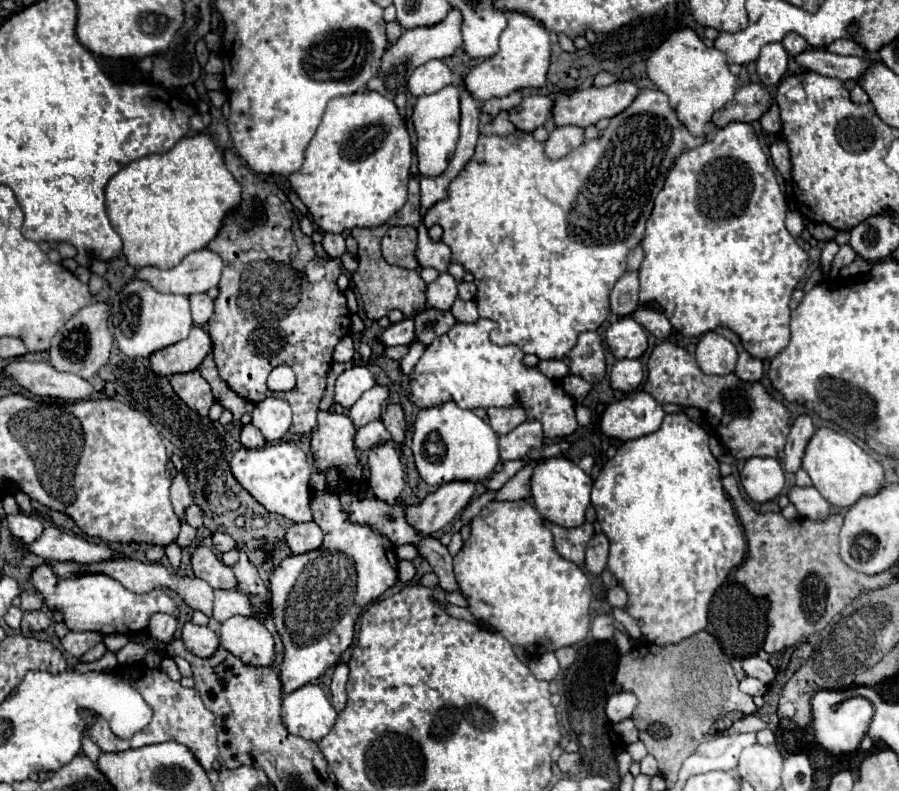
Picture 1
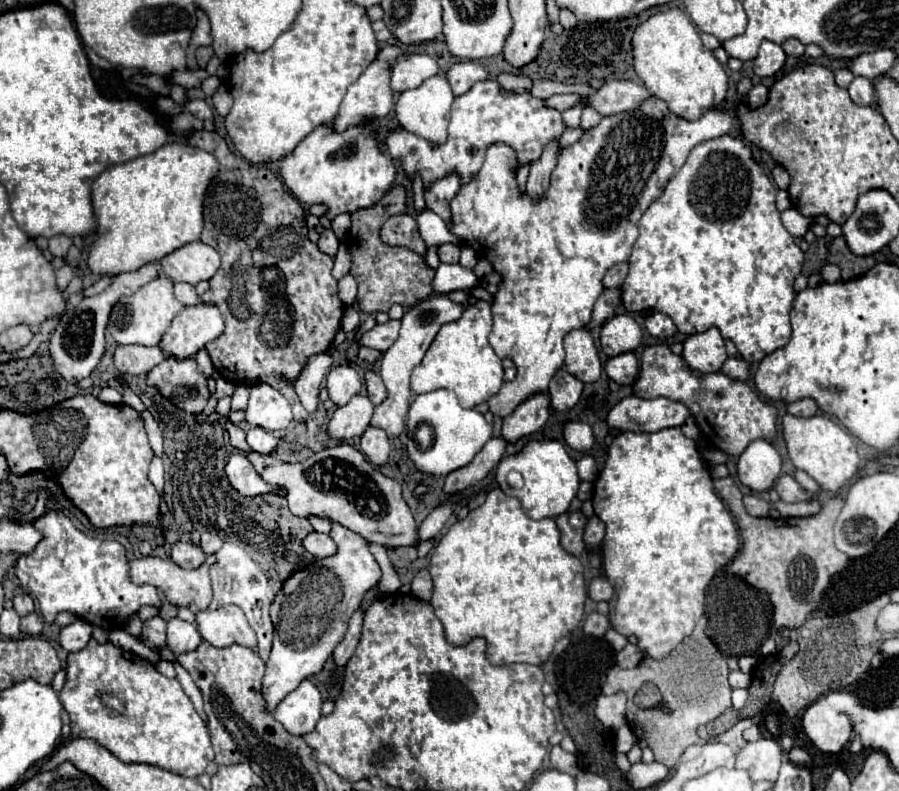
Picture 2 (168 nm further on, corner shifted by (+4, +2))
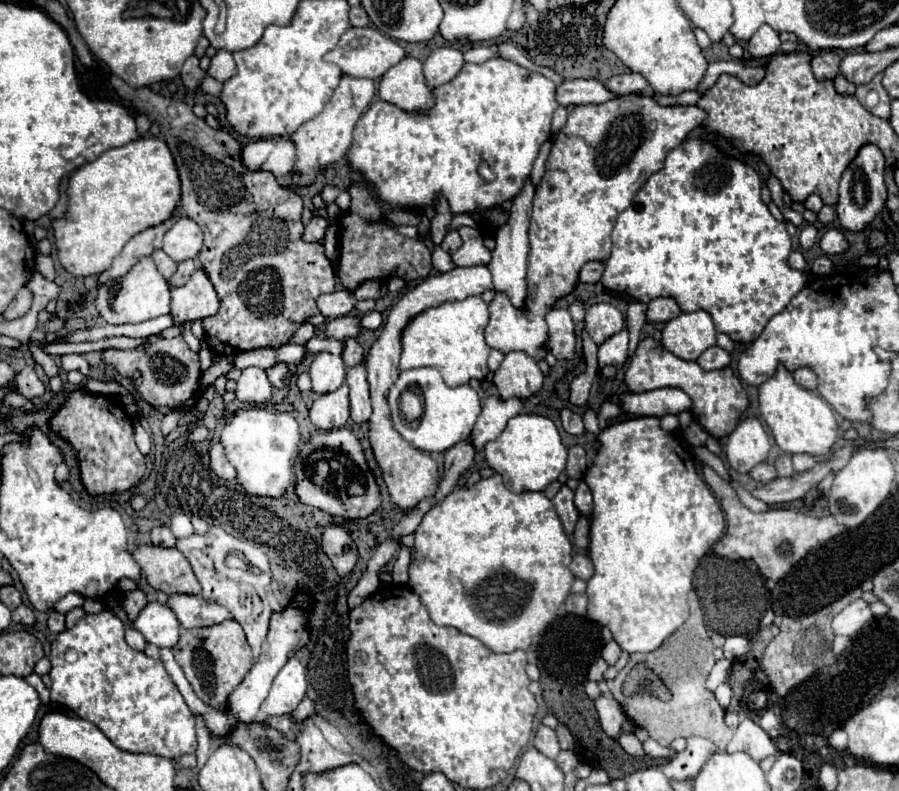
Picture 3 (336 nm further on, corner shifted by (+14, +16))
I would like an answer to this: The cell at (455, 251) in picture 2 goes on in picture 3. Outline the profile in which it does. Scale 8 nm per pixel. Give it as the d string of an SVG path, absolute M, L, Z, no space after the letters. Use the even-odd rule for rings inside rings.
M452 230L452 232L448 232L448 236L444 238L444 242L440 244L446 252L456 252L458 248L460 248L460 244L462 244L462 240L460 240L460 234L456 232L456 230Z

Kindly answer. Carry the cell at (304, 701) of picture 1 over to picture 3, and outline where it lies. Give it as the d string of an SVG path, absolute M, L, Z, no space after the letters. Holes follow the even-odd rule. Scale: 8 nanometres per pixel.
M290 658L274 678L268 698L262 702L260 712L264 716L290 714L306 696L306 672L298 658Z

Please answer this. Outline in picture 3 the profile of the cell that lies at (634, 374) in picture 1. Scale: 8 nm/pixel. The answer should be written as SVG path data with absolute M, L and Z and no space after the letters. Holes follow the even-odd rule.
M622 328L616 336L610 336L600 348L598 348L598 364L604 366L616 366L620 368L628 358L628 330Z

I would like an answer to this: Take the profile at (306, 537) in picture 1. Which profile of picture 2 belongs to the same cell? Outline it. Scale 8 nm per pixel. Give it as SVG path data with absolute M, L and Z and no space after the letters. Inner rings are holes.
M312 532L302 540L302 546L314 554L316 558L324 558L324 556L332 556L336 552L336 544L332 542L332 538L328 534L320 534L320 532Z

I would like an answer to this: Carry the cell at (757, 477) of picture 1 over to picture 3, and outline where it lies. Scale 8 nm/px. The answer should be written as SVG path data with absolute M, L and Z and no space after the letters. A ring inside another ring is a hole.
M758 418L742 420L726 444L726 458L738 472L750 472L756 464L766 462L770 452L770 440Z

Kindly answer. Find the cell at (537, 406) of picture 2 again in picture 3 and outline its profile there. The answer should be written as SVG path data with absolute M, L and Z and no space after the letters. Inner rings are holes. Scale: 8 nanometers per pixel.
M512 350L504 356L500 368L494 372L494 384L502 398L530 398L542 388L544 374L536 360L522 350Z

